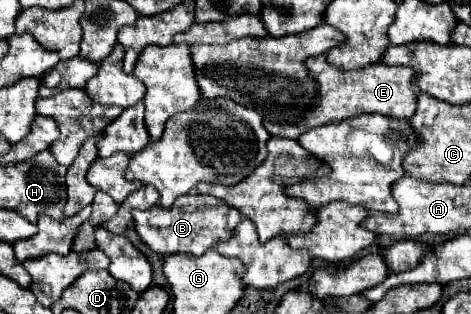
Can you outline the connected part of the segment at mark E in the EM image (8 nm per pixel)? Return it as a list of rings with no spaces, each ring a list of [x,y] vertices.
[[[326,55],[312,57],[306,61],[308,71],[318,83],[318,101],[308,113],[304,113],[304,121],[298,125],[286,127],[284,137],[298,139],[308,129],[314,129],[318,125],[334,123],[334,121],[344,121],[350,117],[358,117],[364,113],[380,113],[388,117],[400,117],[400,119],[410,119],[416,113],[416,71],[412,67],[390,67],[384,63],[370,65],[368,69],[358,69],[358,71],[344,71],[336,69],[326,61]]]

